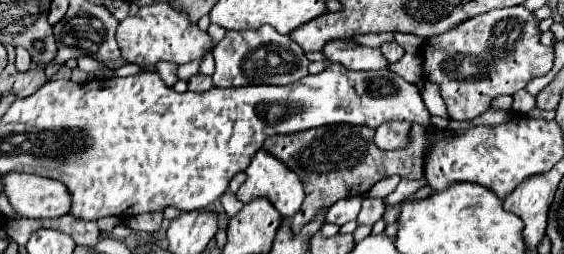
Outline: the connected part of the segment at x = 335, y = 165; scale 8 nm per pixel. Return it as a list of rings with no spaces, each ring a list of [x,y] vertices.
[[[413,124],[410,131],[411,143],[407,149],[399,151],[383,151],[373,141],[375,129],[357,127],[357,125],[329,125],[315,127],[299,133],[291,133],[287,137],[269,137],[265,151],[285,163],[291,171],[299,175],[305,185],[305,201],[299,213],[291,219],[291,231],[297,235],[309,221],[313,221],[319,211],[329,209],[335,201],[351,195],[365,195],[377,181],[399,175],[405,179],[421,179],[423,177],[423,159],[429,151],[428,129]]]

